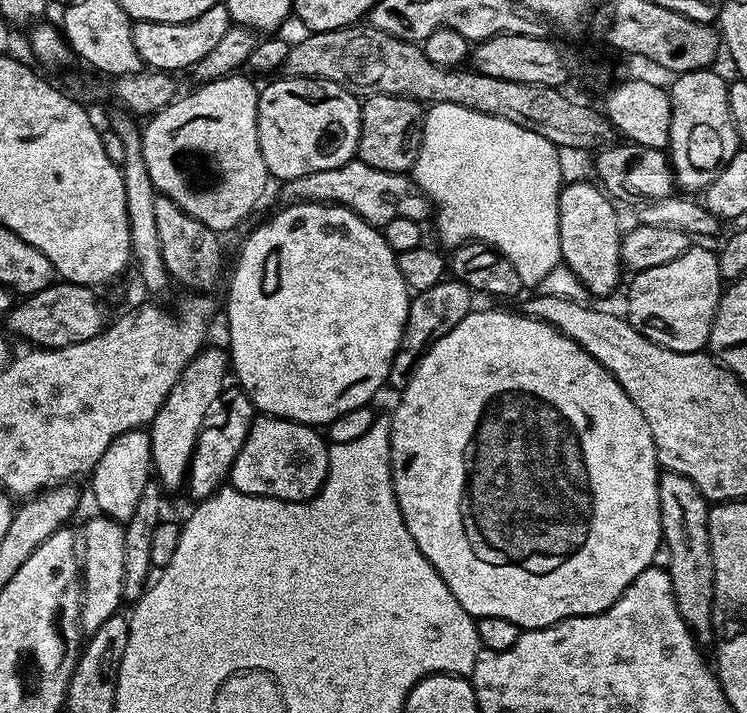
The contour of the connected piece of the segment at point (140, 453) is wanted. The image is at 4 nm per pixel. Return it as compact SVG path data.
M144 430L122 434L106 446L106 454L102 454L102 458L98 458L92 467L92 500L103 515L111 520L126 522L130 514L134 514L138 498L142 498L142 490L146 490L146 482L153 472L151 435Z

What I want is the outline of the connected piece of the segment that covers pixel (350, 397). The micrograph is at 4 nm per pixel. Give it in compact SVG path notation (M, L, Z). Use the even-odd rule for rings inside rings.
M292 202L281 212L264 220L244 240L240 248L240 257L236 260L236 269L232 272L232 281L228 284L228 344L230 368L238 379L239 387L252 400L257 413L265 416L281 416L284 420L293 420L299 424L327 426L338 414L346 410L358 410L371 405L372 395L388 383L390 362L402 342L402 334L408 317L410 289L398 270L396 253L386 242L383 231L373 224L367 224L361 216L354 214L340 204L318 204L315 202Z

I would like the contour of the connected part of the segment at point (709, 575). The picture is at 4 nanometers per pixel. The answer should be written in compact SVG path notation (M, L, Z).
M661 471L658 482L660 503L660 534L670 546L671 563L667 574L672 579L676 609L692 631L697 641L711 641L712 611L714 610L714 558L712 539L708 529L709 501L705 500L698 486L677 472Z

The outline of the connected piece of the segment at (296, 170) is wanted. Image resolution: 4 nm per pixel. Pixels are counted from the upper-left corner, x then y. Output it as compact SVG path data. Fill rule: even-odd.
M301 76L283 79L259 89L258 142L269 173L283 182L314 174L318 170L334 170L334 166L342 166L353 159L360 137L361 101L330 80L307 80Z

